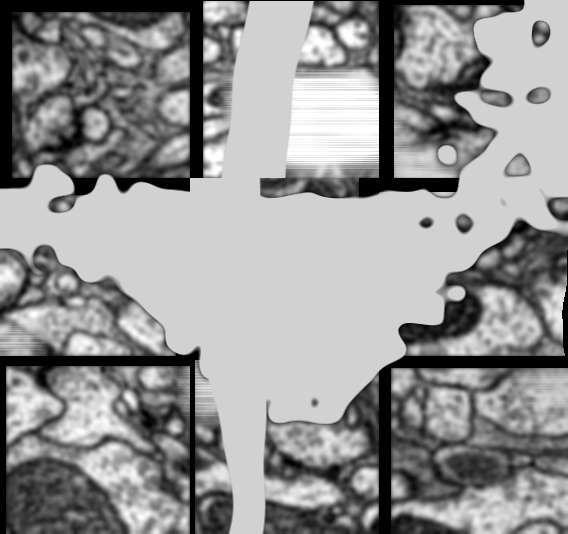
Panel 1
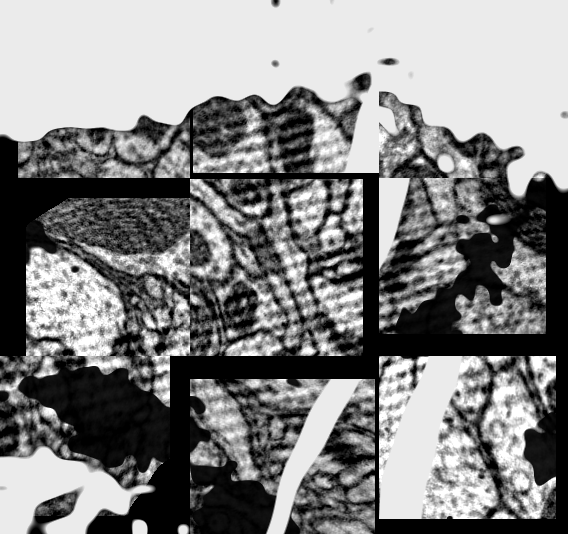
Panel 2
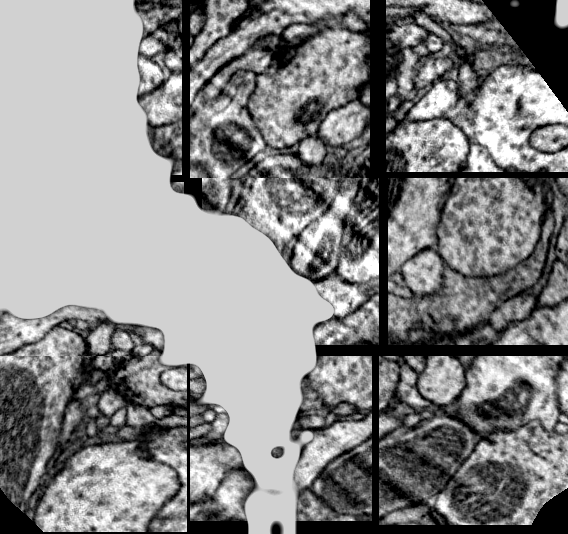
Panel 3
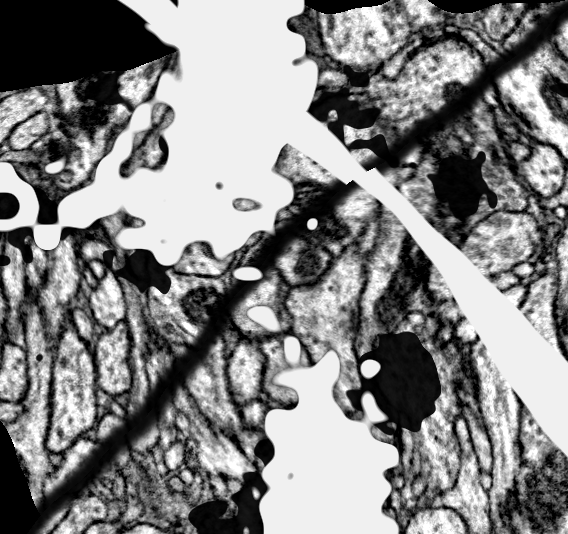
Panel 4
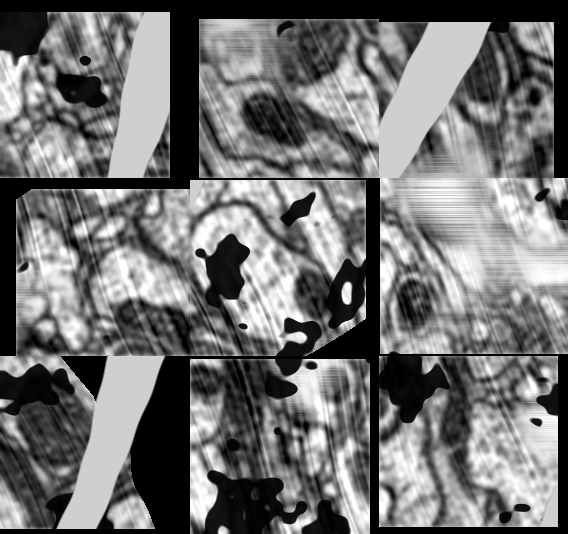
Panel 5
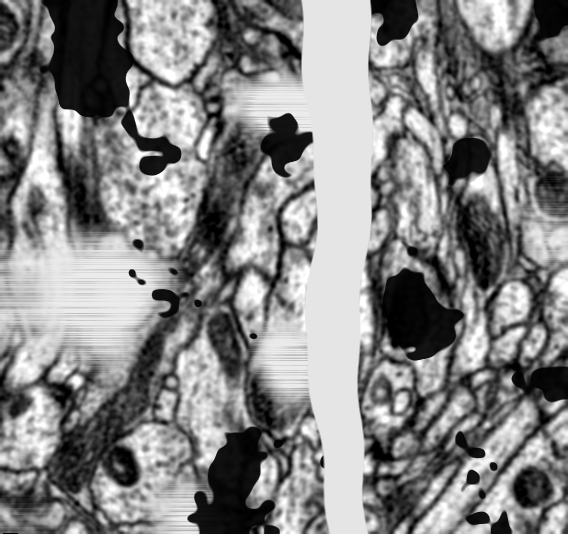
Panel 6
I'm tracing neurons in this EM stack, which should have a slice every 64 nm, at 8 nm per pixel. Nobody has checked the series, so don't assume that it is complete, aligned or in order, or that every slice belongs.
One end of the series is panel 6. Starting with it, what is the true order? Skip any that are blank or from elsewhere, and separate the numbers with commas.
6, 5, 4, 3, 2, 1

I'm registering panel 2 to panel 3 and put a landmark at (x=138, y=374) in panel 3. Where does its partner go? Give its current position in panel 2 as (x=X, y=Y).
(x=187, y=344)

